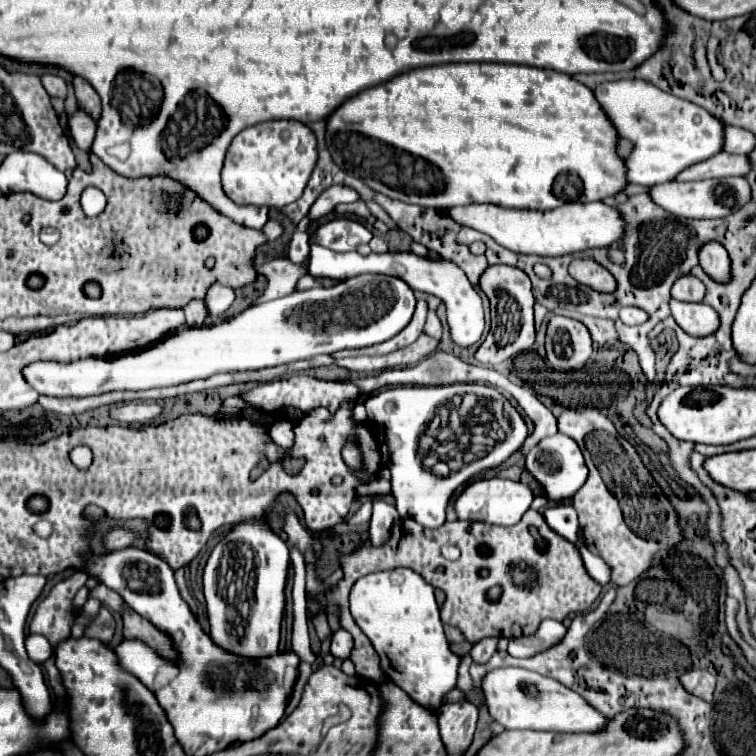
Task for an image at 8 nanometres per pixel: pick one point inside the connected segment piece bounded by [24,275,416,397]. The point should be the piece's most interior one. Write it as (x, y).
(368, 309)

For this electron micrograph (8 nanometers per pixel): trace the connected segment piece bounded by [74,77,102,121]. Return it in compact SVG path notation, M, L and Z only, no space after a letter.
M76 77L74 79L74 91L76 91L76 101L78 101L78 109L82 109L86 115L90 115L94 121L100 119L100 97L96 91L92 91L90 83L84 83L84 79Z

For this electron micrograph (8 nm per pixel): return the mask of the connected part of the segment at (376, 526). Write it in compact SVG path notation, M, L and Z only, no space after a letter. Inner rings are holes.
M376 499L372 503L372 519L370 519L370 541L372 545L382 545L390 537L390 529L398 519L398 511L394 505Z

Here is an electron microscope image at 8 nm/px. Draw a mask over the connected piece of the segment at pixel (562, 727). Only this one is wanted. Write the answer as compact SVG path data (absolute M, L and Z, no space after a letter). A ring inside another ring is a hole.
M502 667L484 677L484 695L488 711L496 723L504 729L534 729L554 733L596 733L608 725L608 717L596 711L576 691L558 683L552 677L518 669Z

